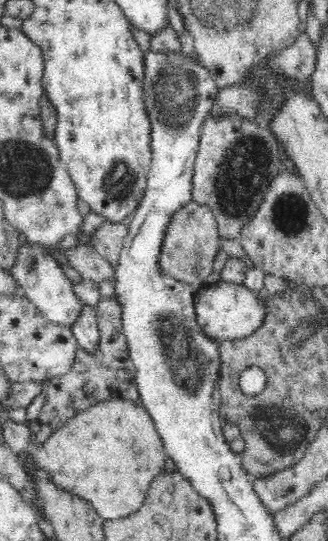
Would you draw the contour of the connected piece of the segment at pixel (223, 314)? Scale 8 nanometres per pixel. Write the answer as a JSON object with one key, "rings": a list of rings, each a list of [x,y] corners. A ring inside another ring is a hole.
{"rings":[[[219,281],[204,285],[195,294],[195,312],[198,323],[210,338],[238,340],[252,335],[265,320],[267,307],[263,299],[258,299],[257,291],[248,288],[244,283],[231,284]]]}

